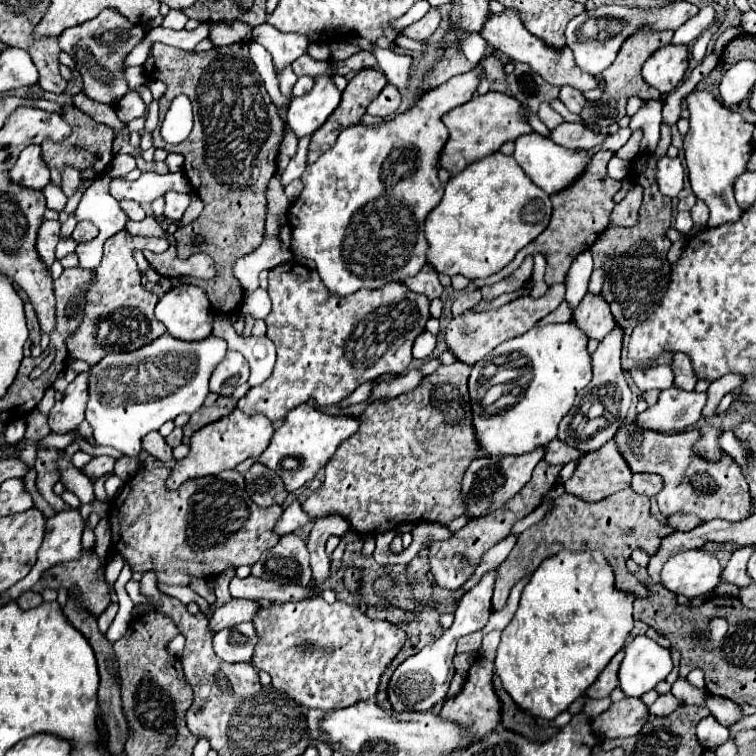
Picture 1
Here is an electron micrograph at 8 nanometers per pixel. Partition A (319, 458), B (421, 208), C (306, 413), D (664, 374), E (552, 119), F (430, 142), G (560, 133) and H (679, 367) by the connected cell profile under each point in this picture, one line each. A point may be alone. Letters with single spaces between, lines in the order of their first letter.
A C
B F
D
E
G
H

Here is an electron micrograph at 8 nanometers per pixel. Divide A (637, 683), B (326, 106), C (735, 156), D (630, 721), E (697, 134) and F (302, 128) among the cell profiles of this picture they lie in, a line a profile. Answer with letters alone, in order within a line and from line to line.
A
B F
C E
D

